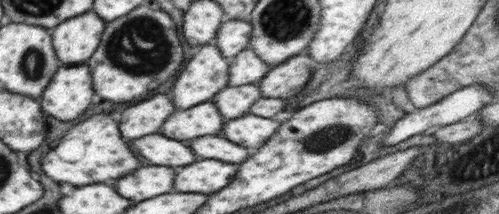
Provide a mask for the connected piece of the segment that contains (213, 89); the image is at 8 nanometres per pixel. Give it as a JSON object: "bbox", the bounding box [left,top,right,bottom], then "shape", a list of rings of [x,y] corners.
{"bbox":[173,44,230,110],"shape":[[[203,44],[190,51],[191,60],[173,84],[173,100],[179,108],[187,110],[201,102],[211,100],[230,82],[230,59],[222,55],[215,44]]]}

